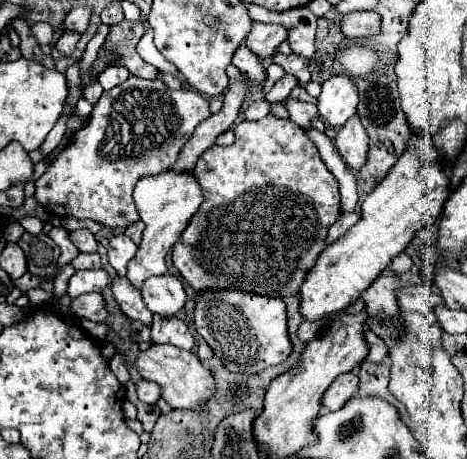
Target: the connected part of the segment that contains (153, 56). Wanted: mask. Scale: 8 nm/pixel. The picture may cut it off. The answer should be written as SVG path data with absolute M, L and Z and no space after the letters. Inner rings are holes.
M146 22L144 26L146 26L146 36L142 36L142 40L138 42L138 54L144 58L144 62L156 66L158 70L162 70L162 72L166 72L166 74L170 74L170 76L174 76L174 78L180 78L178 68L172 66L172 64L170 64L170 62L168 62L168 60L154 48L154 44L152 44L152 30L150 30L150 24Z

